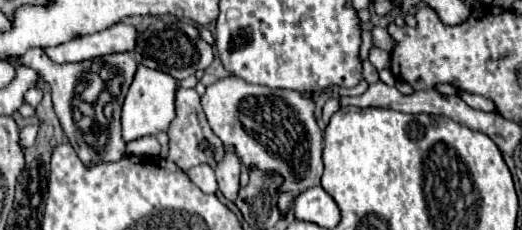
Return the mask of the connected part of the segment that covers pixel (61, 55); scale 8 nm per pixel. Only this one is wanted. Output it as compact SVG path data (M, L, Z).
M113 24L111 28L105 28L103 32L95 32L91 36L81 36L71 42L43 48L43 52L57 64L67 62L83 62L115 52L129 52L135 48L137 32L129 24Z

